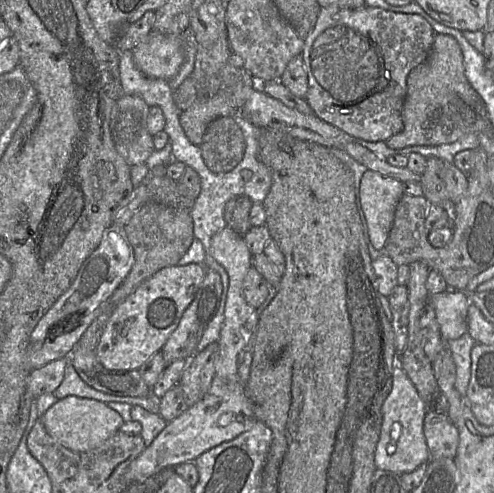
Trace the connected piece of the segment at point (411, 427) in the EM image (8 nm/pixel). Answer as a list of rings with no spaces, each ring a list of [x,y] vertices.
[[[397,363],[393,370],[391,390],[382,406],[382,426],[375,449],[377,469],[401,475],[429,462],[431,457],[423,433],[424,416],[428,409],[405,371]]]

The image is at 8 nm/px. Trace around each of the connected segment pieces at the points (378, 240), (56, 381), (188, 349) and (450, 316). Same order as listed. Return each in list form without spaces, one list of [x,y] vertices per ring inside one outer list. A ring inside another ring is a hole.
[[[367,170],[362,176],[359,193],[370,241],[376,250],[383,251],[397,204],[404,194],[403,182]]]
[[[67,358],[54,360],[40,368],[31,370],[27,378],[27,389],[33,398],[53,393],[61,384],[67,364]]]
[[[206,268],[195,298],[184,311],[177,328],[171,333],[161,352],[166,366],[179,359],[190,359],[198,351],[204,330],[215,317],[222,296],[219,274]]]
[[[446,289],[429,294],[427,304],[435,311],[441,339],[458,339],[467,332],[467,309],[470,302],[470,294],[465,291]]]

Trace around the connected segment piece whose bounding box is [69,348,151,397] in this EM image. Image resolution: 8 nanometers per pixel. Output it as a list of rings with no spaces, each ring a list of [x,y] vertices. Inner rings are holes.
[[[73,348],[69,361],[90,387],[114,396],[147,397],[151,394],[139,370],[110,370],[98,360],[95,350]]]

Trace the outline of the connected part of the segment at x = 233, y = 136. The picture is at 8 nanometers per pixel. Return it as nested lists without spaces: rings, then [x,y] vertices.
[[[219,117],[208,125],[199,147],[212,172],[227,173],[243,159],[246,143],[233,117]]]

